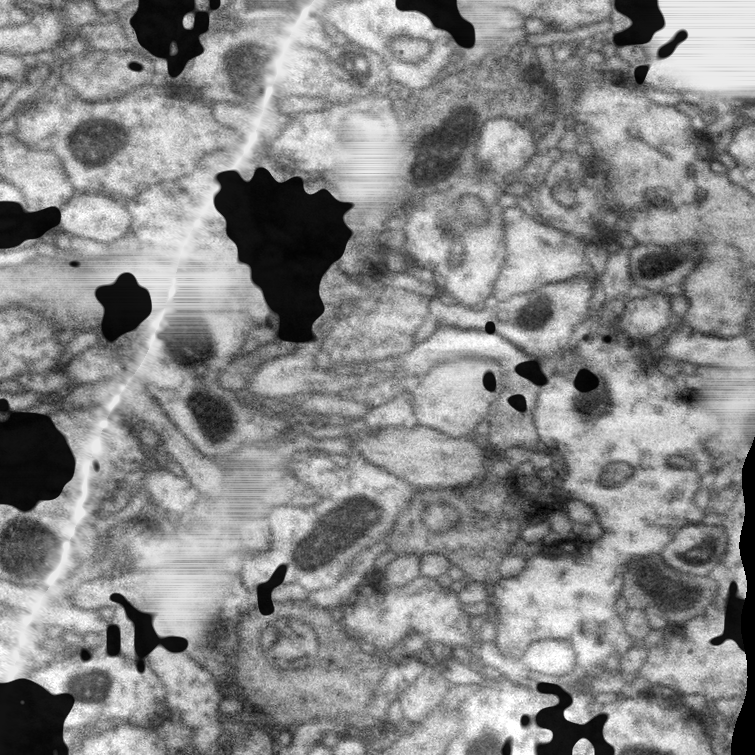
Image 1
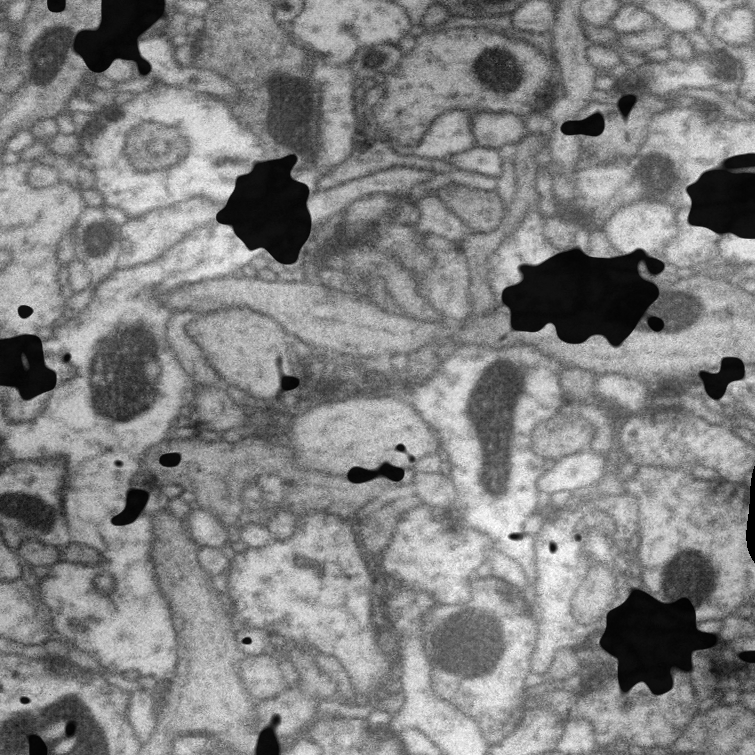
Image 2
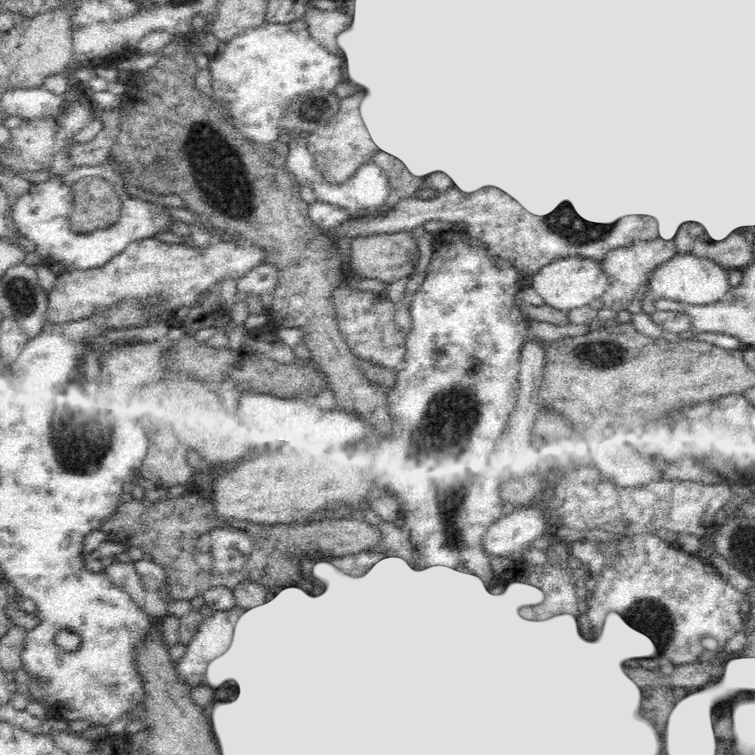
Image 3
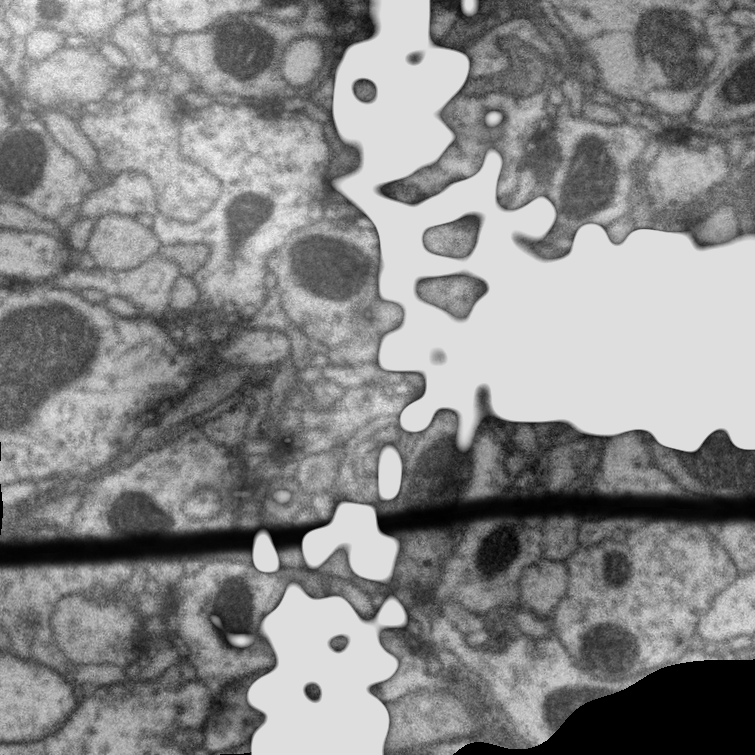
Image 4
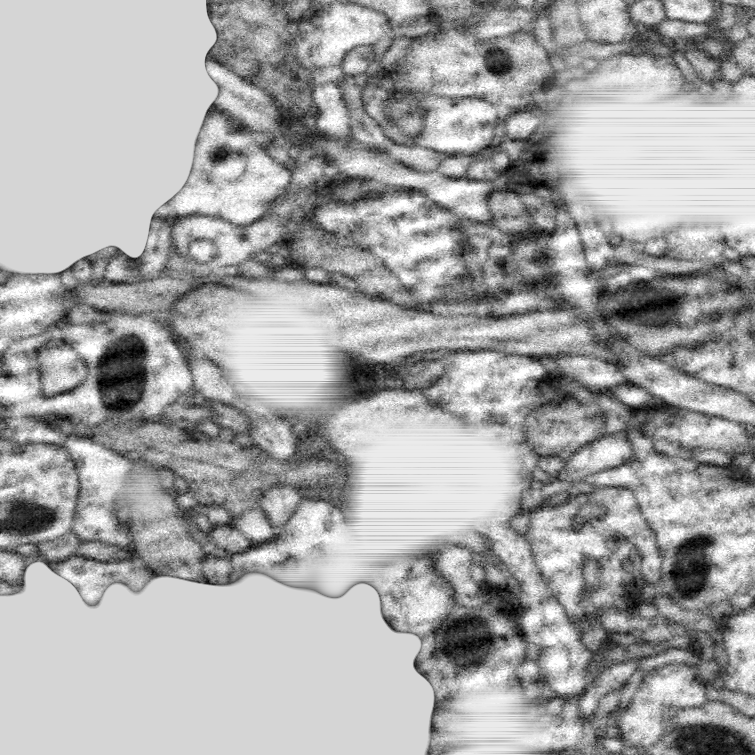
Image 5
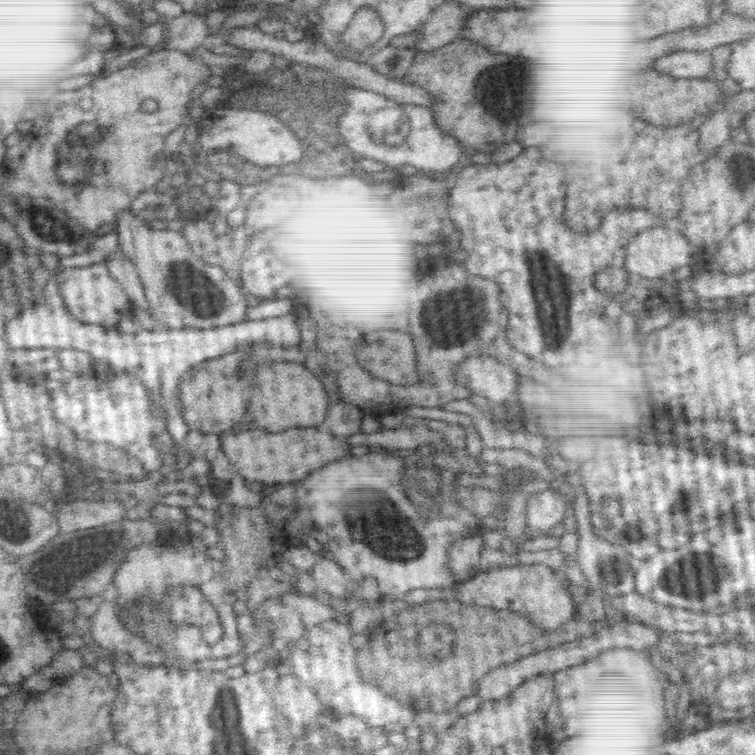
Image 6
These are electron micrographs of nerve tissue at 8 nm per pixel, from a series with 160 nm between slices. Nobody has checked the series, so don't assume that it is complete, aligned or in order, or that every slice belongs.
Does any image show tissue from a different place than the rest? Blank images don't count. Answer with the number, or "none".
none

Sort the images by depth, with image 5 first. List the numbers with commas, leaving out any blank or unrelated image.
5, 2, 3, 1, 6, 4

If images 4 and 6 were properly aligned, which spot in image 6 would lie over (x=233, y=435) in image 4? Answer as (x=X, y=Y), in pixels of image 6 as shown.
(x=573, y=462)

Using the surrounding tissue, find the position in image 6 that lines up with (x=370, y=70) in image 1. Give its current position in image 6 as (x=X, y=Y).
(x=383, y=63)

